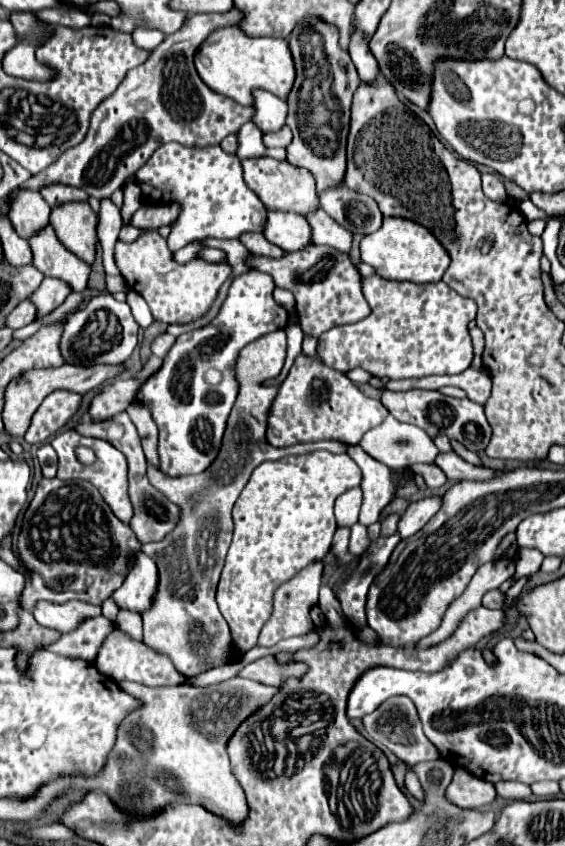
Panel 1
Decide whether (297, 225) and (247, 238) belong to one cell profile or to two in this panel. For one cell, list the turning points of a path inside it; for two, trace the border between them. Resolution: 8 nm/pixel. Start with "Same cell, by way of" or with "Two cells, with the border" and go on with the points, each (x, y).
Two cells, with the border (263, 232), (263, 236), (268, 241), (270, 241), (270, 243), (278, 245), (278, 247), (280, 247), (280, 249), (283, 249), (285, 252)

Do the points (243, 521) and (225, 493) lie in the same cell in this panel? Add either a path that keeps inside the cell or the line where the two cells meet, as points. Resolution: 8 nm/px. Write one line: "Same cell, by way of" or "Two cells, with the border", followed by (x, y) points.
Two cells, with the border (216, 596), (216, 590), (233, 537), (232, 509), (242, 489), (250, 480), (256, 467), (259, 467), (262, 463), (277, 461), (278, 459), (295, 455)

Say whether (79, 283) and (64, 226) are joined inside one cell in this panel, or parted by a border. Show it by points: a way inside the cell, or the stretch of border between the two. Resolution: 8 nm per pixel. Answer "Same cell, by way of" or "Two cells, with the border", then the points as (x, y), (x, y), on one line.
Two cells, with the border (49, 224), (52, 225), (60, 243), (66, 249), (74, 252), (86, 263), (91, 264)

